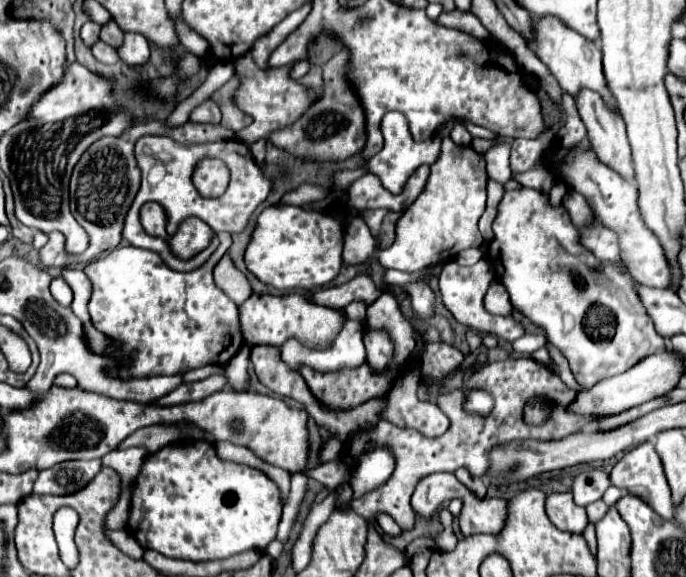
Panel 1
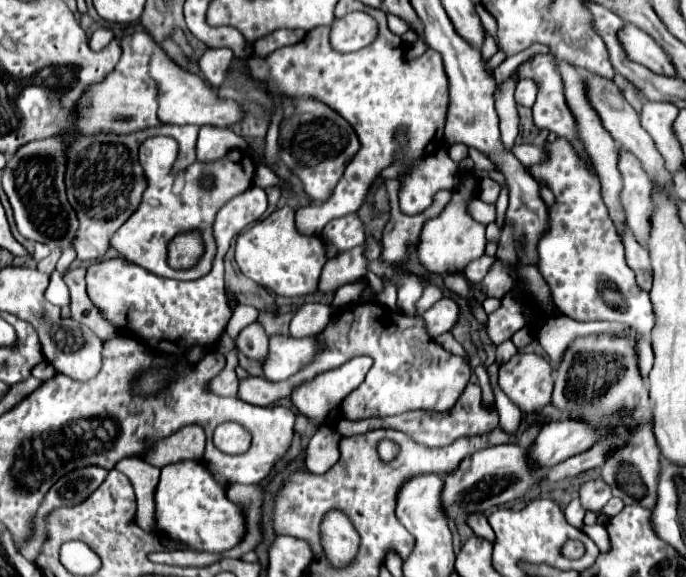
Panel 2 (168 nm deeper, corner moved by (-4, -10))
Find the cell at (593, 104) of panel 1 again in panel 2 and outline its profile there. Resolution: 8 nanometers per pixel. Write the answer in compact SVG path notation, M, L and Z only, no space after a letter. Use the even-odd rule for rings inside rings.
M620 149L620 161L618 169L622 171L624 189L620 193L622 205L626 209L628 227L632 229L634 237L642 247L646 247L648 235L650 235L650 217L654 213L654 201L652 201L652 183L638 163L638 159Z

